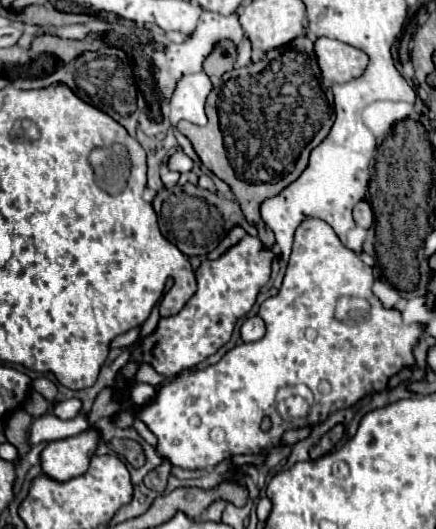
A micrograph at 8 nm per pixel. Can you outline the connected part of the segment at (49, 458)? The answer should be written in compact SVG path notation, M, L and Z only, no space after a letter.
M88 427L74 437L48 443L48 447L40 455L42 471L56 481L68 481L70 477L82 475L88 469L90 457L94 455L100 439L102 431Z

